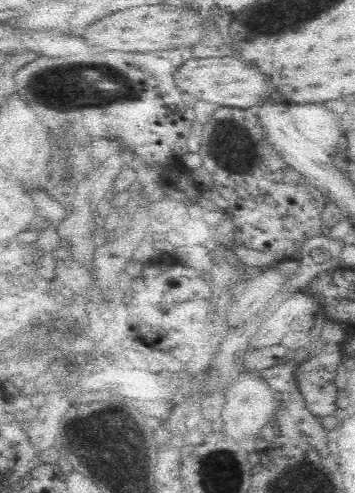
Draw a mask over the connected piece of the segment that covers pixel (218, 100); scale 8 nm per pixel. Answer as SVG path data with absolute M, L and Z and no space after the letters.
M231 54L223 57L190 58L174 71L171 77L172 86L188 98L195 97L220 106L241 109L255 109L263 99L273 94L273 86L265 78L263 72L252 64L243 62L238 56Z

